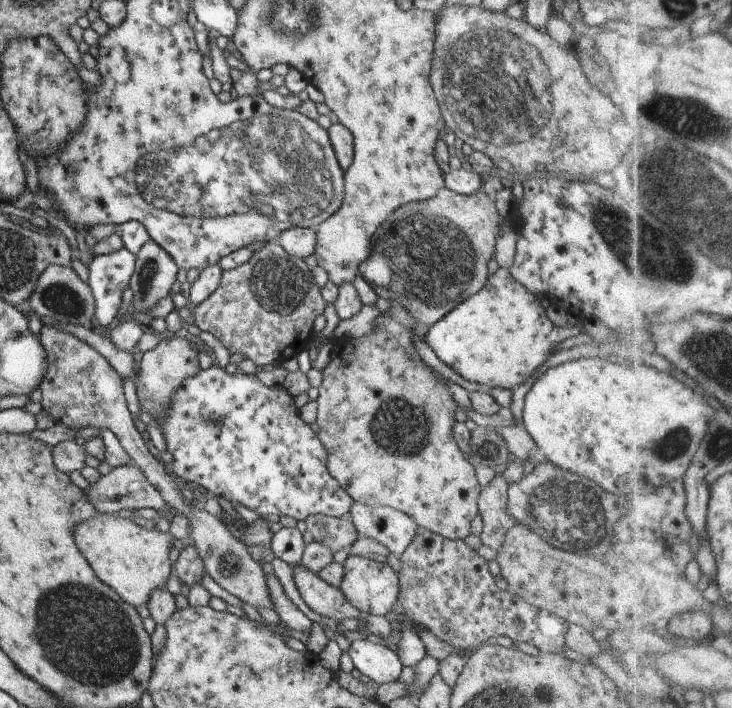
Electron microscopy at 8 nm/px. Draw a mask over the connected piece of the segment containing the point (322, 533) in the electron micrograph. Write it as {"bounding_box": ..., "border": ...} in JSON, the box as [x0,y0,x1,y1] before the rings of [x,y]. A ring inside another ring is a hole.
{"bounding_box":[304,513,358,552],"border":[[[315,513],[304,518],[306,530],[308,530],[313,540],[322,542],[331,552],[337,552],[337,550],[344,549],[345,551],[356,541],[358,532],[353,526],[351,519],[348,516],[343,517],[328,517],[319,513]]]}

